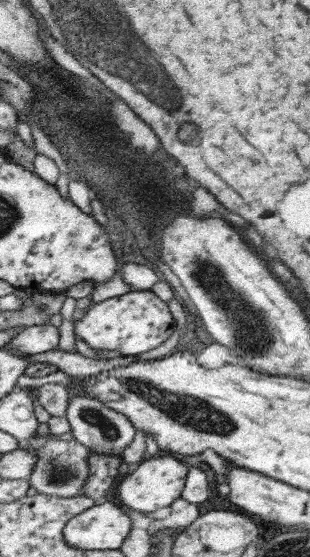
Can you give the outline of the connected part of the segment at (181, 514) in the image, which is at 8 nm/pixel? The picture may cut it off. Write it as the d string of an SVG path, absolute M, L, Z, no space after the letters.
M179 497L169 505L169 514L165 518L151 520L146 528L147 534L153 538L153 534L157 534L161 530L188 527L197 517L197 505Z

